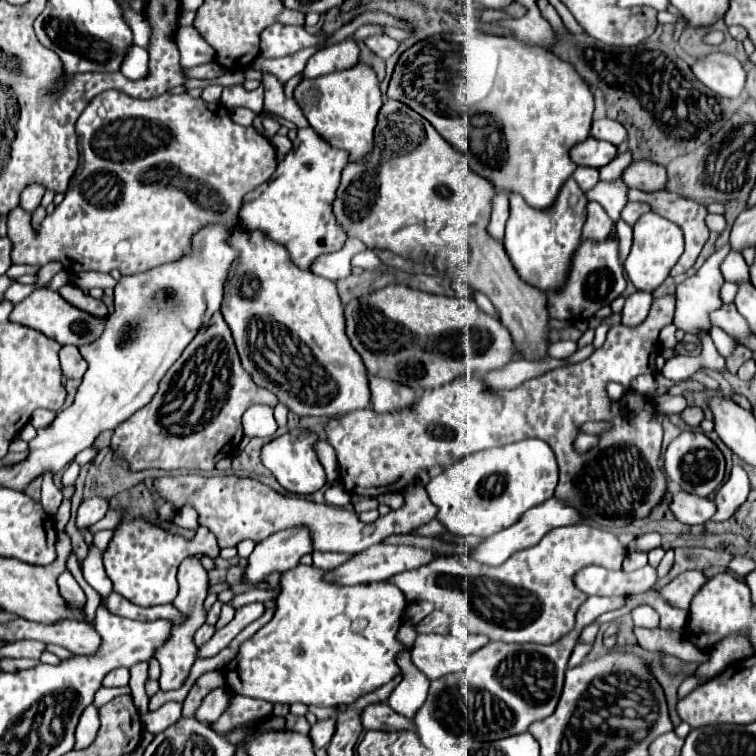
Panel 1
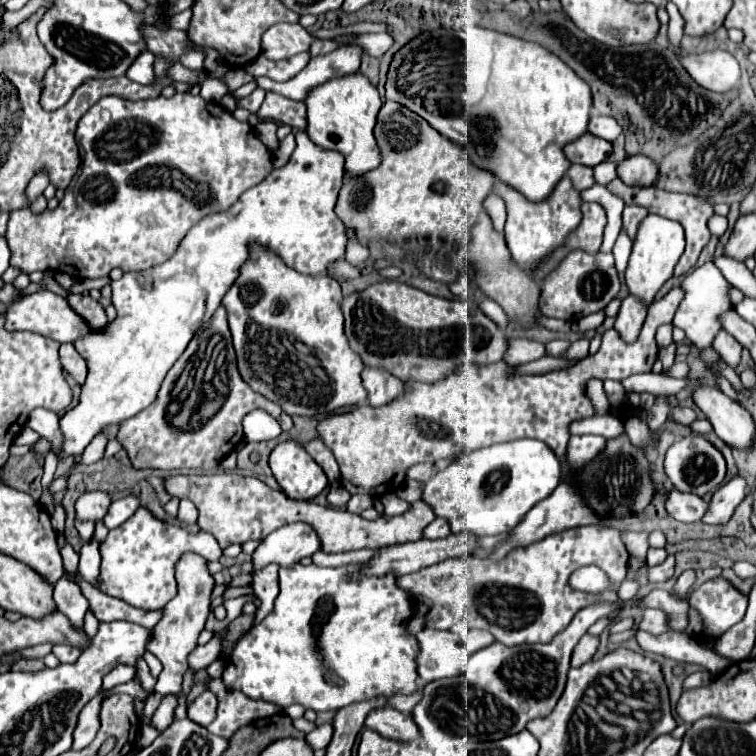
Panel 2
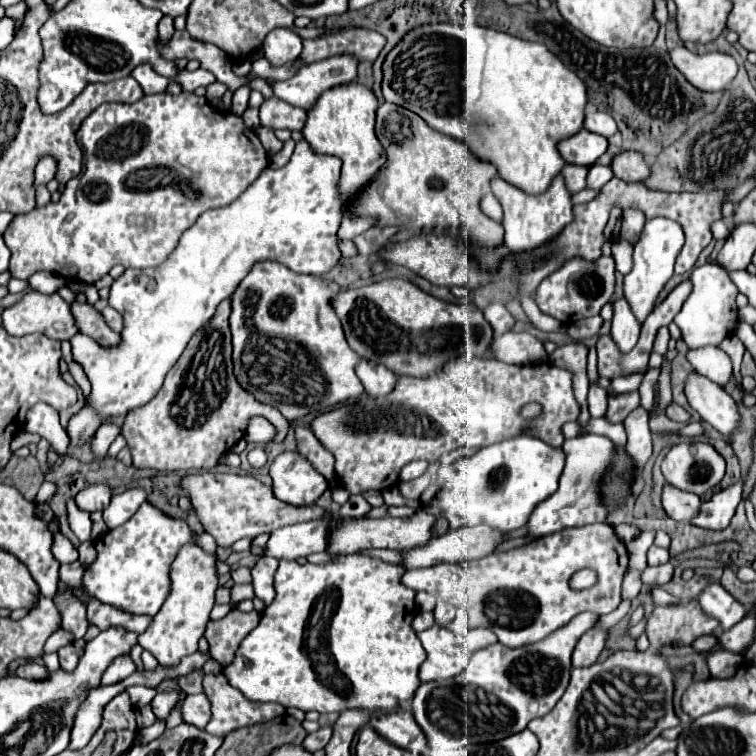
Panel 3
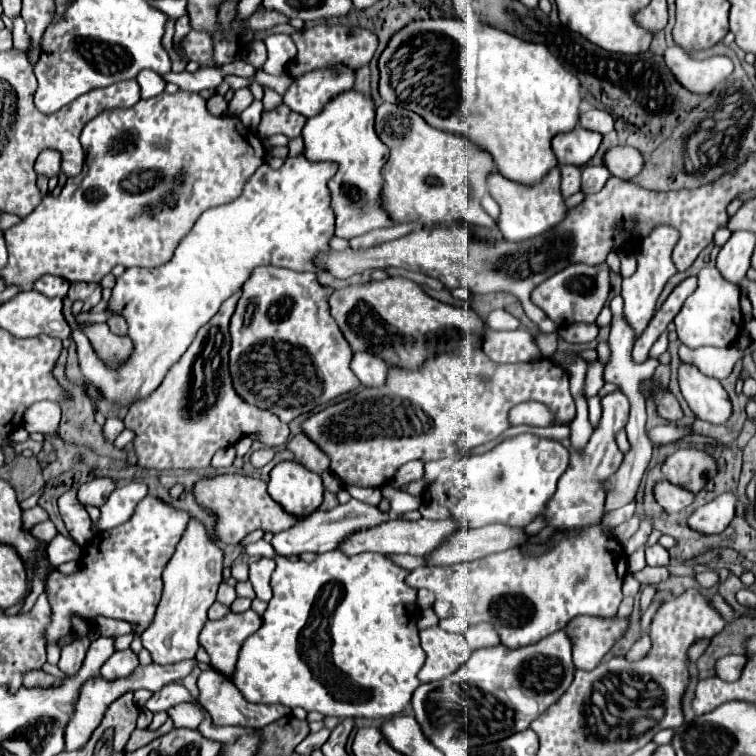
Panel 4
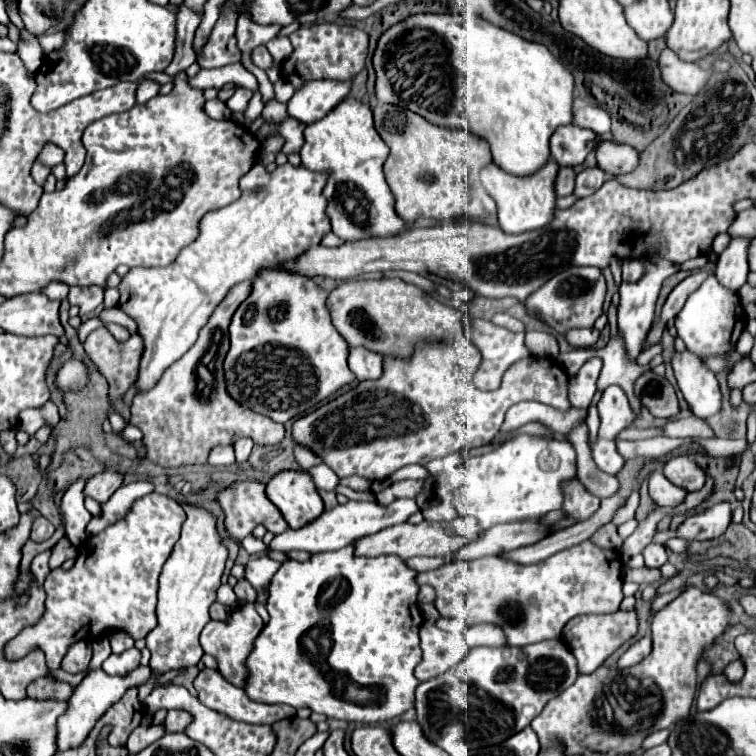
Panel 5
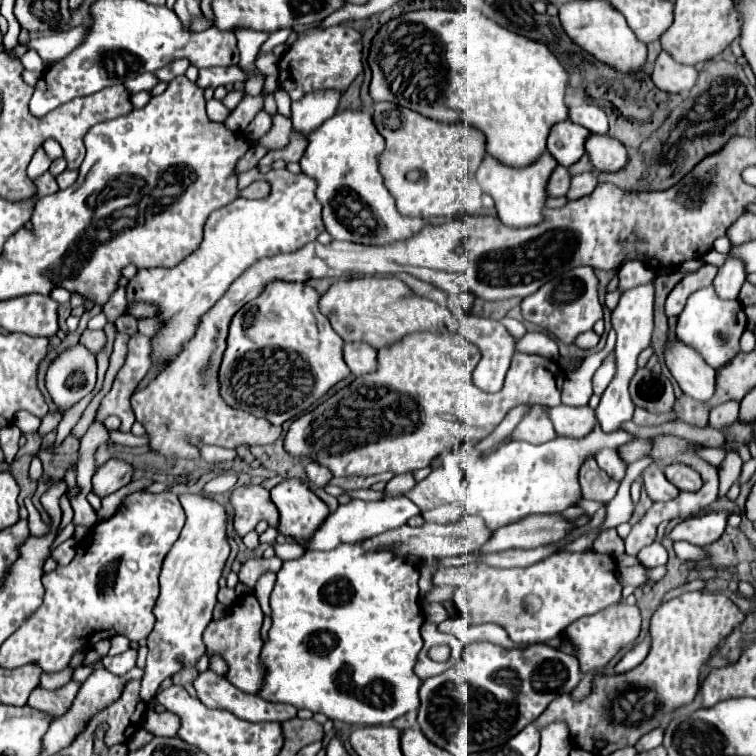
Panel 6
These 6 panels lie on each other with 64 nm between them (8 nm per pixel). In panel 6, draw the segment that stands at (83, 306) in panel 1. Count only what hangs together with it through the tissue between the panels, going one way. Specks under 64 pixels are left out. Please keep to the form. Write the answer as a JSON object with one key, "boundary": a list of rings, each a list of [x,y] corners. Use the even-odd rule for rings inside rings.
{"boundary":[[[84,330],[80,336],[80,342],[94,354],[98,354],[106,342],[106,334],[104,330]],[[134,334],[128,344],[126,364],[118,370],[110,392],[102,398],[98,412],[96,412],[98,416],[116,414],[122,420],[120,432],[130,432],[130,428],[134,424],[130,396],[134,394],[140,380],[146,376],[148,368],[150,368],[150,338],[146,338],[142,334]]]}

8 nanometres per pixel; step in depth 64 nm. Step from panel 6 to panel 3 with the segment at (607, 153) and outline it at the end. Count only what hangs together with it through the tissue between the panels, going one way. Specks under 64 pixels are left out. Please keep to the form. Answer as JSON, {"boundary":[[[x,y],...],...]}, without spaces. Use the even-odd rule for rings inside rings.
{"boundary":[[[632,150],[616,154],[610,162],[610,168],[614,176],[618,176],[624,182],[642,182],[650,174],[650,168],[644,162],[644,156]]]}

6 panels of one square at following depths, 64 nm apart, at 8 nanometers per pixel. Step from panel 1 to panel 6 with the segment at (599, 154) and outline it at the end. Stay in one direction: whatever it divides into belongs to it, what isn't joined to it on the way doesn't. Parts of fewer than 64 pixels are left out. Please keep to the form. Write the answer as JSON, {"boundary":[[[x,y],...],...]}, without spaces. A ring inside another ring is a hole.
{"boundary":[[[566,120],[552,126],[546,146],[558,164],[570,166],[578,162],[580,156],[584,156],[584,142],[588,136],[590,132],[584,126]]]}

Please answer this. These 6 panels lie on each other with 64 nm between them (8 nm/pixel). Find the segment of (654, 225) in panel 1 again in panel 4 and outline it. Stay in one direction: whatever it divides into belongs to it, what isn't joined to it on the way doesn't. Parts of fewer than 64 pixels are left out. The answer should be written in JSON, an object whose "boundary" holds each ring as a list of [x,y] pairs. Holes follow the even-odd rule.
{"boundary":[[[656,226],[652,230],[652,234],[642,242],[642,248],[638,250],[636,258],[638,258],[638,270],[634,276],[624,278],[622,280],[622,298],[624,298],[624,318],[630,324],[630,328],[634,330],[634,336],[638,338],[648,322],[654,316],[654,308],[656,308],[656,300],[664,288],[664,284],[668,282],[670,276],[674,276],[678,270],[670,258],[674,244],[678,242],[678,232],[670,226]]]}

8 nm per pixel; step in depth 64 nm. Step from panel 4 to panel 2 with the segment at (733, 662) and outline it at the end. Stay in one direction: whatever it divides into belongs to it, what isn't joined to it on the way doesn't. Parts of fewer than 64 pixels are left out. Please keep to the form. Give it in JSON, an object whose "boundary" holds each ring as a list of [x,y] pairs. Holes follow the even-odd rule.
{"boundary":[[[638,630],[636,640],[644,652],[659,654],[678,662],[702,664],[713,675],[722,673],[732,664],[728,658],[718,656],[712,648],[698,644],[692,638],[686,638],[686,634],[672,632],[656,638],[644,630]]]}

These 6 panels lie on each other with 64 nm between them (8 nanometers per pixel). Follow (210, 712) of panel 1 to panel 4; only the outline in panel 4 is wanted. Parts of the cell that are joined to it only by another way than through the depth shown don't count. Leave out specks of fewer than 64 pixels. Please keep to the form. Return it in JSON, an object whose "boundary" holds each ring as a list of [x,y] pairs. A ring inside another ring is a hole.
{"boundary":[[[180,704],[180,706],[170,708],[168,716],[172,718],[174,728],[192,728],[194,730],[194,726],[198,726],[202,722],[204,714],[194,704]]]}

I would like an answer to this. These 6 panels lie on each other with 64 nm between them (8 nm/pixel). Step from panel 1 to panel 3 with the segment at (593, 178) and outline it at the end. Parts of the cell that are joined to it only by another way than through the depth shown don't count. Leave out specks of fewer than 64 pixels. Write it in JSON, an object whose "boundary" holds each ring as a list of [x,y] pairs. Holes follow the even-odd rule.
{"boundary":[[[566,164],[560,172],[566,180],[566,188],[576,194],[580,190],[586,188],[586,174],[588,174],[588,168],[586,166],[572,166],[572,164]]]}

